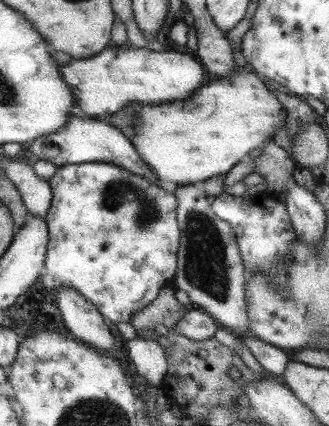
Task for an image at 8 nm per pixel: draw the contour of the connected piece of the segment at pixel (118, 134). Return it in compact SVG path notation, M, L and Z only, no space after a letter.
M78 113L71 114L68 122L59 131L48 136L42 135L28 144L28 150L37 159L52 163L56 167L89 162L105 162L120 166L139 177L148 178L153 183L158 183L159 180L157 174L153 173L153 170L136 152L130 137L117 129L116 126L109 125L104 118L90 119Z

